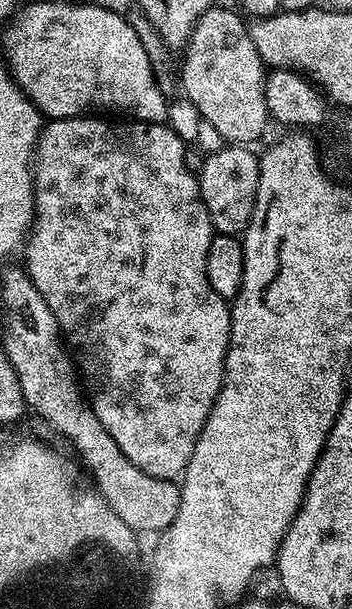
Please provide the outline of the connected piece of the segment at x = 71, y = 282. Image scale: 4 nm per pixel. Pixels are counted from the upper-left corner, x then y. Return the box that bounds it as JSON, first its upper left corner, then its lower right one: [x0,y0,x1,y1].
[23,117,233,480]

